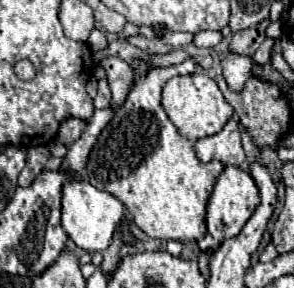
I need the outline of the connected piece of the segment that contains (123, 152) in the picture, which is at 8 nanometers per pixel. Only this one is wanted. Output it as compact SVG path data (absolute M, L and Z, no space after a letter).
M188 59L179 65L167 67L167 69L157 67L157 69L147 71L147 75L129 91L125 103L115 111L115 117L109 121L109 125L99 135L95 147L89 155L89 163L87 163L89 181L97 189L115 195L127 207L127 211L133 215L133 223L139 229L143 229L149 237L155 237L155 239L165 239L165 241L173 239L173 241L181 241L181 243L203 239L203 235L207 233L207 225L205 225L207 201L215 187L217 177L223 171L223 163L219 163L219 161L201 163L195 157L193 141L185 139L177 131L177 127L169 121L169 117L161 105L163 85L175 75L193 74L197 69L198 64L192 59Z

